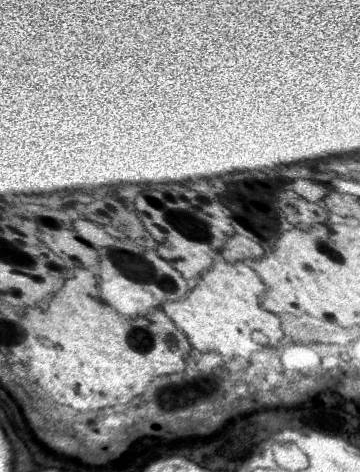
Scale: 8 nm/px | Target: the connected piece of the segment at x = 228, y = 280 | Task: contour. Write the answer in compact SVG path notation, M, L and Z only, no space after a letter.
M218 259L184 299L164 303L162 311L180 331L186 333L194 349L226 357L248 357L254 351L262 351L262 347L274 347L284 337L278 315L260 305L262 293L264 283L250 265L242 261L228 263Z

